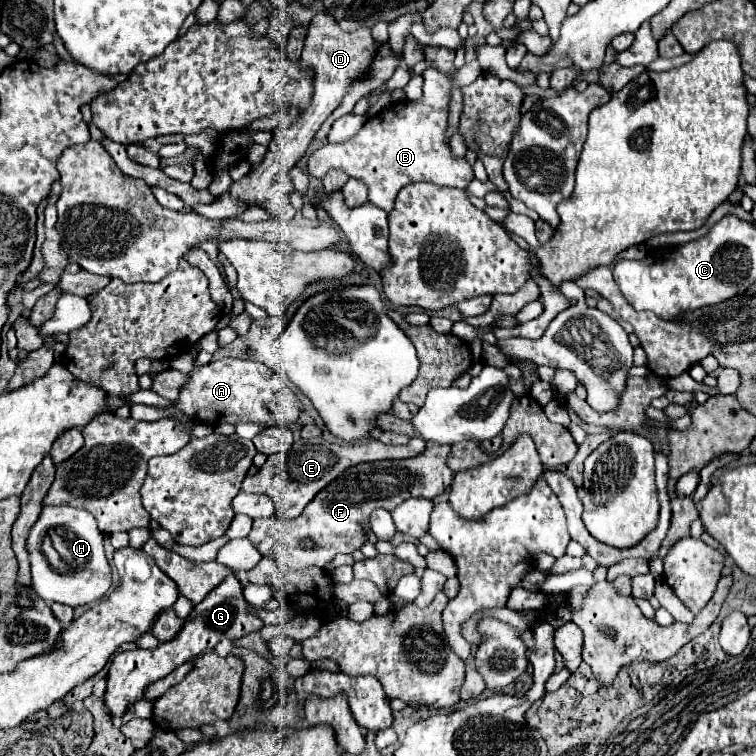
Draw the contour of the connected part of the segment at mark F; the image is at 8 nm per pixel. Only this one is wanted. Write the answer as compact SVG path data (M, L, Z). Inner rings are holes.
M427 444L425 452L421 452L415 458L407 458L407 460L381 460L381 462L373 462L373 464L359 464L349 468L347 472L343 472L335 482L331 482L327 488L323 488L309 504L307 508L291 520L283 520L281 526L275 526L275 516L263 518L263 520L253 520L253 530L249 534L251 542L257 546L257 550L263 556L273 556L277 560L279 566L283 568L303 568L303 566L319 566L323 568L325 564L329 564L335 554L343 552L343 554L351 554L353 550L357 550L363 542L365 542L365 534L361 530L363 526L369 526L369 514L375 508L385 508L385 510L393 510L399 502L407 500L407 498L435 498L439 494L443 494L453 480L453 472L447 466L447 456L451 452L451 446L435 446L435 444ZM303 540L311 540L311 548L303 546Z

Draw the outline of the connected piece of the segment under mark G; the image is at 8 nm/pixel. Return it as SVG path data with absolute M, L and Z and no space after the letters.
M231 574L223 580L223 584L219 584L219 588L215 588L215 592L209 592L205 596L203 602L195 604L189 618L185 620L183 628L179 630L179 634L173 640L161 642L157 648L153 650L125 650L121 654L117 654L109 666L109 676L107 676L107 694L105 694L105 706L109 710L111 716L119 716L123 714L133 702L141 700L145 688L167 676L169 672L173 672L177 666L189 662L191 658L199 656L205 650L215 648L215 644L223 638L229 640L237 640L241 636L245 636L247 632L259 630L263 628L263 622L253 616L249 610L247 600L243 598L243 586L239 584L239 580Z

